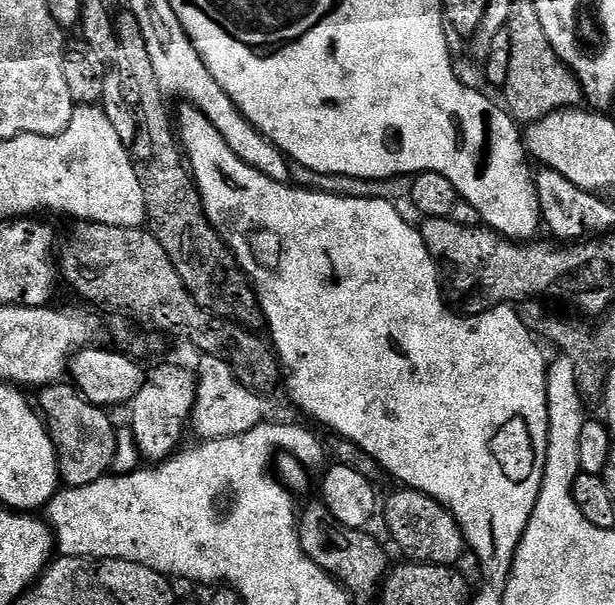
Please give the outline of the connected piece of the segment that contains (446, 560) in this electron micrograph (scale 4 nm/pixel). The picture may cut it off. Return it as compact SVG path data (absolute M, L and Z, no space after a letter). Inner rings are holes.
M397 489L389 500L384 500L383 515L385 511L385 527L389 530L391 538L397 542L406 560L427 565L451 567L460 564L460 559L467 555L467 544L461 526L455 517L439 501L421 491L412 489Z

